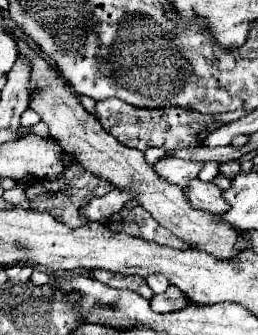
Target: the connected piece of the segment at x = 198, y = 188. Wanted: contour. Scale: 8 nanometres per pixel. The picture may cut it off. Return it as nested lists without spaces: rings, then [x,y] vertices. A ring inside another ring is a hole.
[[[192,180],[188,188],[184,188],[190,204],[194,204],[194,208],[202,208],[206,212],[212,214],[224,214],[230,210],[230,204],[226,200],[222,200],[224,192],[214,186],[212,182],[202,182],[202,180]]]

